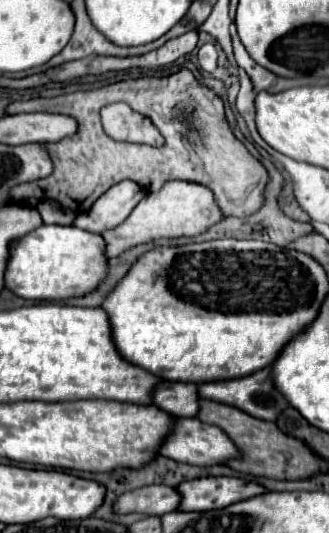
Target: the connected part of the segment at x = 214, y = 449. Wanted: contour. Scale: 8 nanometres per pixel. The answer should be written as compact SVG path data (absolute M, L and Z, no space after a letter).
M178 418L174 432L166 438L164 446L162 446L162 456L178 460L178 462L186 462L192 466L214 466L214 464L224 464L226 460L236 458L238 446L228 438L228 434L212 424L204 424L198 418Z

